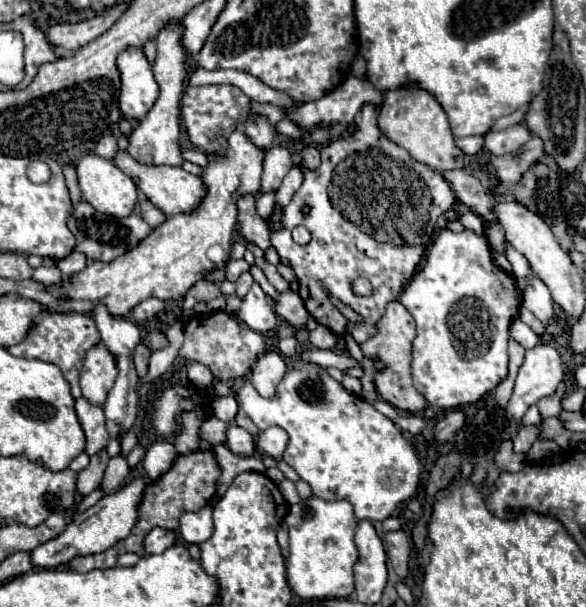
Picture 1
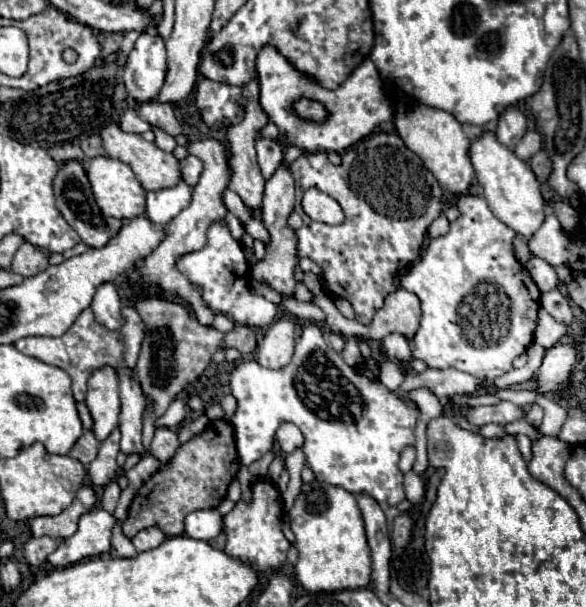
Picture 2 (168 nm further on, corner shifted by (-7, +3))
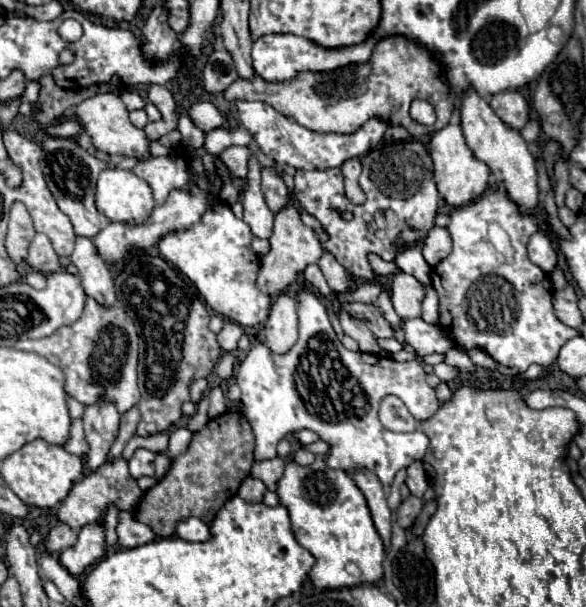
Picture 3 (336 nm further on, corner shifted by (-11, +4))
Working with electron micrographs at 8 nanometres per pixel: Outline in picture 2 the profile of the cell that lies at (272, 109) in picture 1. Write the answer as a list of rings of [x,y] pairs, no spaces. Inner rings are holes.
[[[251,80],[247,86],[243,86],[243,94],[247,96],[247,106],[245,106],[245,116],[237,126],[231,126],[227,132],[227,142],[229,142],[229,150],[231,150],[231,182],[229,182],[229,190],[237,192],[243,200],[243,204],[251,210],[259,210],[261,208],[261,198],[263,198],[263,184],[265,178],[261,176],[261,170],[257,166],[257,156],[255,156],[255,140],[259,136],[259,130],[269,122],[267,114],[263,114],[263,108],[259,106],[259,82]]]

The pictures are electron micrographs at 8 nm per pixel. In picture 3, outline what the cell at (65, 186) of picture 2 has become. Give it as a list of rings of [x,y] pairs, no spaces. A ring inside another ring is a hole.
[[[45,135],[41,141],[41,149],[43,149],[43,157],[39,161],[47,187],[51,191],[51,195],[55,197],[59,209],[71,219],[73,229],[77,235],[81,237],[95,237],[107,223],[109,219],[105,215],[101,215],[95,207],[95,183],[99,173],[109,167],[105,161],[99,161],[97,157],[93,157],[91,153],[87,153],[75,139],[61,139],[61,137],[49,137]]]

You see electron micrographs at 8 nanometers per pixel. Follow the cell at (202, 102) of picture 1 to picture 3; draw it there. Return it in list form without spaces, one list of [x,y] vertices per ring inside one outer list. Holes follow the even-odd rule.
[[[387,35],[383,37],[367,63],[351,63],[335,71],[303,71],[291,81],[271,83],[259,75],[251,79],[237,79],[225,93],[227,101],[247,99],[263,101],[273,105],[285,117],[295,119],[299,125],[317,133],[353,133],[365,121],[377,117],[387,125],[399,125],[409,131],[411,137],[425,137],[443,129],[457,105],[457,93],[445,79],[443,65],[437,57],[423,45],[403,37]],[[413,99],[429,101],[437,111],[437,123],[431,127],[419,125],[409,117],[409,105]]]

